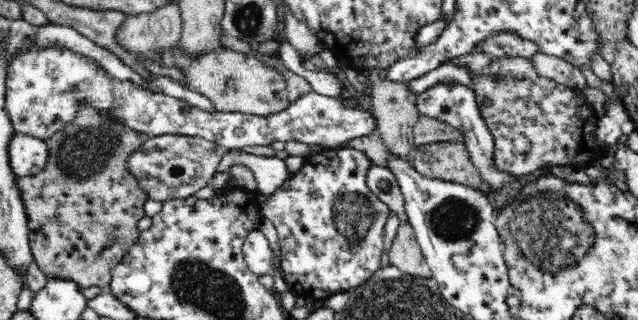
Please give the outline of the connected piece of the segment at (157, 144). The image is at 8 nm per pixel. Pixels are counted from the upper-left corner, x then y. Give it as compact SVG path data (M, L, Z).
M174 133L149 138L128 158L128 169L138 179L148 198L156 201L185 199L210 184L217 166L229 150L202 137Z

